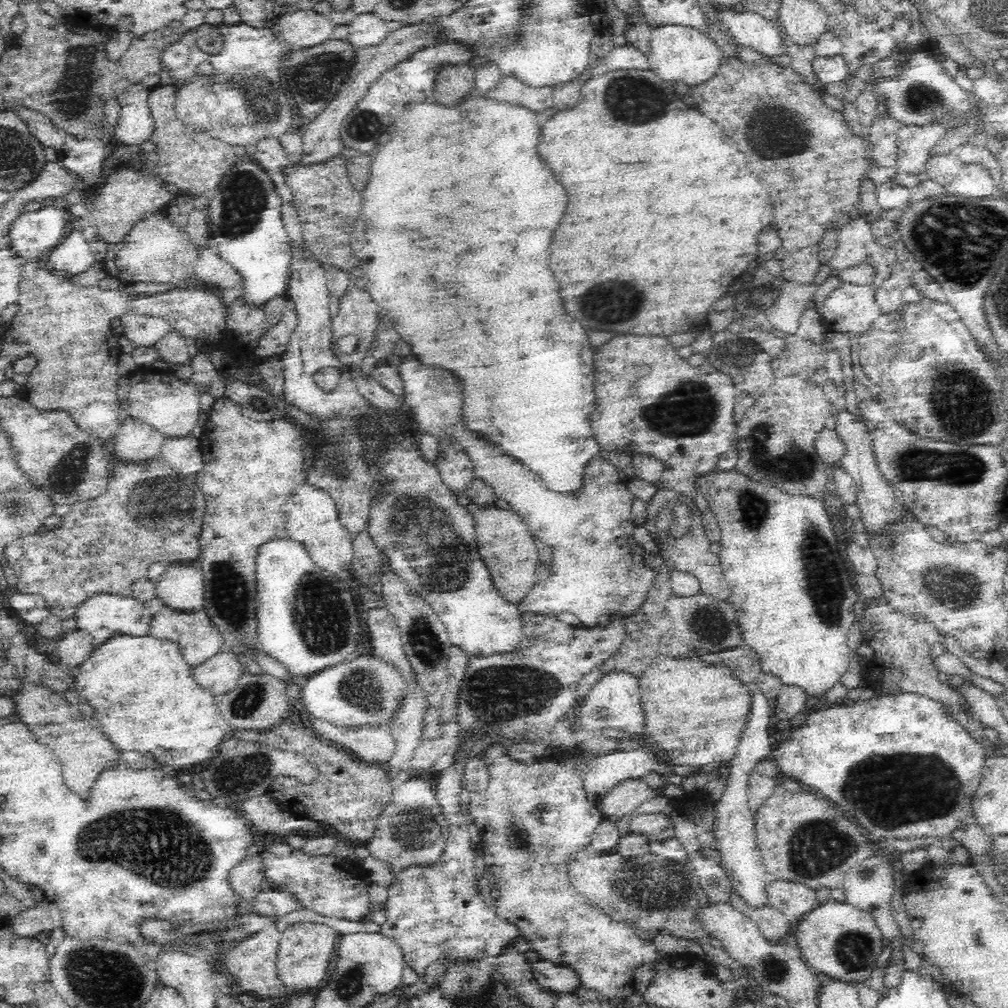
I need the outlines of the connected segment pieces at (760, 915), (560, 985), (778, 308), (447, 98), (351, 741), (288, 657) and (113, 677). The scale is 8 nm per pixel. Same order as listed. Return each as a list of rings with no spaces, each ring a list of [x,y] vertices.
[[[777,906],[751,907],[749,917],[754,919],[755,923],[758,923],[758,928],[764,938],[771,942],[778,942],[779,938],[789,934],[792,930],[793,921]]]
[[[549,960],[532,962],[534,977],[543,989],[554,994],[573,993],[584,986],[580,971]]]
[[[784,282],[784,288],[778,300],[765,310],[768,322],[779,335],[797,330],[800,315],[815,290],[812,284],[800,285],[794,282]]]
[[[468,62],[444,66],[434,88],[436,102],[452,108],[468,98],[476,98],[479,89],[476,87],[475,72]]]
[[[306,714],[306,720],[310,720],[307,725],[327,742],[337,744],[371,763],[388,762],[395,745],[387,728],[376,724],[338,726],[310,714]]]
[[[274,535],[270,540],[266,540],[258,546],[258,554],[255,559],[255,580],[256,580],[256,610],[258,618],[258,648],[264,653],[275,658],[278,662],[282,663],[287,672],[293,675],[308,676],[322,670],[323,668],[334,666],[335,664],[348,661],[351,658],[358,656],[357,654],[357,636],[365,632],[362,620],[358,616],[357,602],[354,601],[354,595],[350,594],[346,582],[341,580],[338,573],[330,573],[326,570],[320,569],[316,562],[311,558],[304,543],[294,537],[286,535]]]
[[[150,635],[112,636],[80,664],[73,683],[71,689],[94,708],[94,718],[120,752],[134,750],[146,754],[156,748],[180,750],[180,744],[206,744],[212,730],[218,736],[222,734],[218,718],[214,716],[215,696],[197,684],[191,667],[173,642]]]

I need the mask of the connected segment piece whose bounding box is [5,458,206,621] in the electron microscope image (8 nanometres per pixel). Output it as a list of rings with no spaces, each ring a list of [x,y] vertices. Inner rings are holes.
[[[158,458],[154,462],[148,462],[148,464],[116,461],[113,469],[114,472],[112,472],[105,490],[97,497],[73,502],[70,505],[70,510],[63,516],[59,516],[61,518],[60,522],[53,530],[42,529],[38,533],[18,537],[6,546],[5,555],[7,556],[10,567],[16,573],[16,577],[18,577],[18,584],[16,584],[15,589],[23,594],[40,595],[44,599],[50,613],[60,619],[60,621],[74,618],[78,607],[95,595],[112,594],[118,597],[131,597],[136,582],[147,579],[147,572],[152,564],[166,562],[166,564],[170,564],[171,566],[178,566],[179,564],[193,564],[200,559],[202,522],[204,522],[206,500],[204,500],[204,494],[200,494],[198,492],[198,486],[194,484],[196,477],[176,474],[162,458]]]

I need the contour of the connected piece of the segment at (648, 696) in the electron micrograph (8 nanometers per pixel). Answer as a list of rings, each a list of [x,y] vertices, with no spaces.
[[[658,657],[639,678],[639,684],[649,741],[654,740],[662,750],[684,750],[688,746],[690,750],[700,750],[700,767],[710,762],[729,765],[750,708],[750,692],[728,668],[706,665],[692,658]]]

